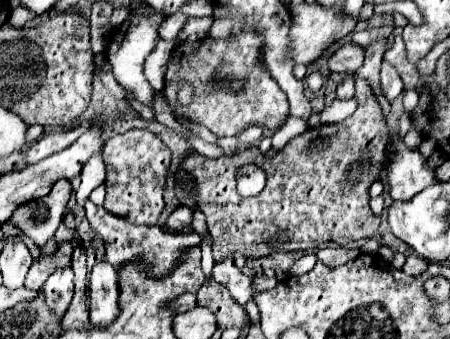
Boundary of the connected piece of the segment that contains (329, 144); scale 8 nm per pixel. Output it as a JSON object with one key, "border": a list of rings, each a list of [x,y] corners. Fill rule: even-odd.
{"border":[[[355,78],[355,96],[359,106],[351,118],[293,138],[271,160],[267,160],[257,146],[249,146],[237,154],[215,160],[193,152],[183,162],[185,172],[197,182],[197,194],[189,196],[177,184],[177,198],[189,208],[197,206],[207,216],[215,260],[223,260],[235,252],[267,256],[271,252],[313,250],[331,240],[345,246],[353,240],[371,238],[377,232],[379,218],[369,208],[369,188],[379,180],[389,130],[367,80]],[[249,162],[265,170],[267,186],[255,198],[241,198],[235,190],[237,170]],[[355,162],[363,164],[363,174],[353,182],[347,174]]]}

